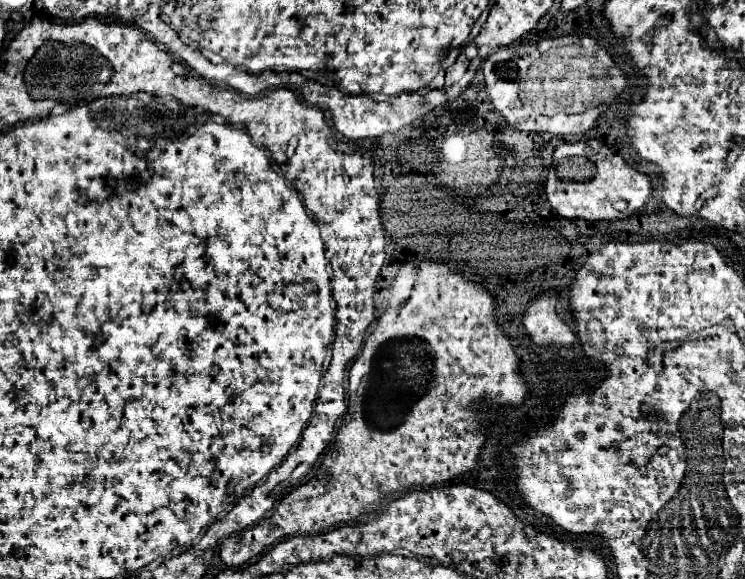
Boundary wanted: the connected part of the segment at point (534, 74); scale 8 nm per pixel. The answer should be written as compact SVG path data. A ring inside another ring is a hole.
M588 35L498 49L482 63L482 73L492 107L504 115L510 127L550 135L582 135L592 129L598 115L606 111L606 103L612 103L628 81L610 55Z

